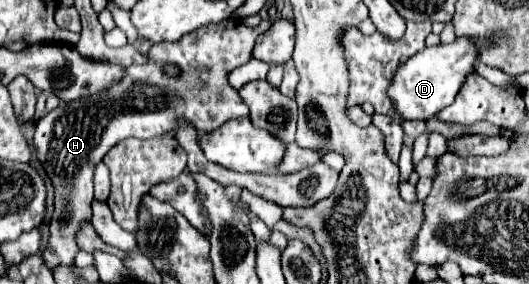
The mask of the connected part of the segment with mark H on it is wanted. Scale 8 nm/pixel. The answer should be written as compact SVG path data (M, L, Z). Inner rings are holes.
M266 18L260 22L258 28L244 26L242 20L228 20L220 24L208 24L194 32L184 34L177 42L162 42L155 44L149 51L150 62L144 66L128 66L124 78L118 84L112 84L110 88L82 96L78 100L68 102L66 106L58 106L56 110L48 112L44 118L36 122L36 134L34 134L34 146L38 150L38 160L46 168L48 176L54 182L54 214L50 220L50 240L46 250L42 252L44 262L54 268L58 264L72 264L74 254L78 252L74 234L82 220L90 220L90 202L94 198L94 168L104 158L104 154L118 144L124 138L156 138L162 134L174 136L174 122L178 118L186 118L188 122L194 122L198 132L210 132L222 126L224 122L232 118L248 118L250 110L242 102L238 90L234 90L228 82L228 74L246 64L250 60L252 48L256 38L266 32L266 28L272 26L272 20ZM172 62L182 70L180 78L168 78L162 72L162 64Z

